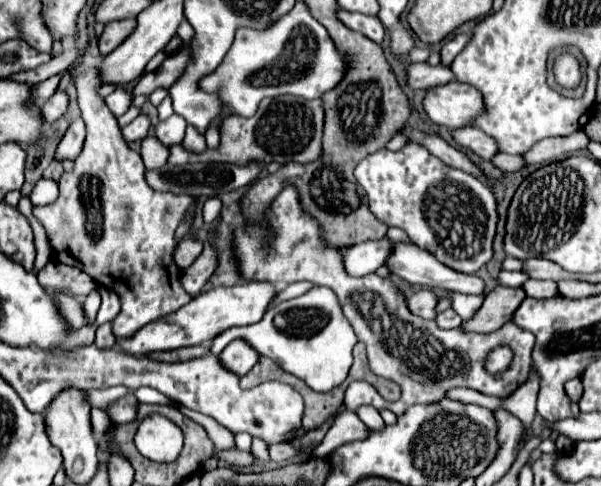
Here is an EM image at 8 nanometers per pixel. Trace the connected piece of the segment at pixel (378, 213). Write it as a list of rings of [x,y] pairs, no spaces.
[[[407,143],[399,151],[379,149],[377,153],[365,157],[357,165],[355,177],[369,197],[369,209],[373,211],[373,215],[379,221],[387,223],[389,227],[403,229],[417,247],[435,255],[443,265],[471,275],[491,261],[493,239],[495,239],[497,221],[499,221],[497,201],[491,189],[485,183],[481,183],[477,177],[445,165],[435,155],[427,153],[427,149],[423,149],[423,145],[419,143]]]

